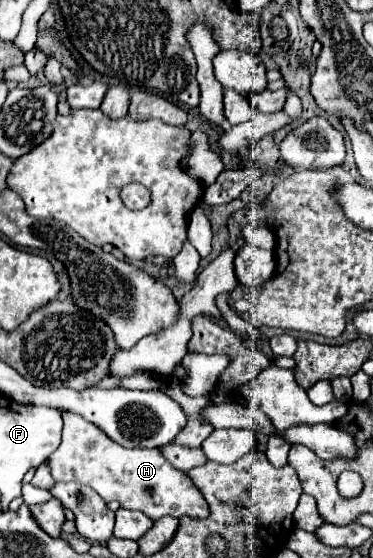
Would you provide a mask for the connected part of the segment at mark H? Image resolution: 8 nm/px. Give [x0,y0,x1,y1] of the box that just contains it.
[48,413,208,519]

